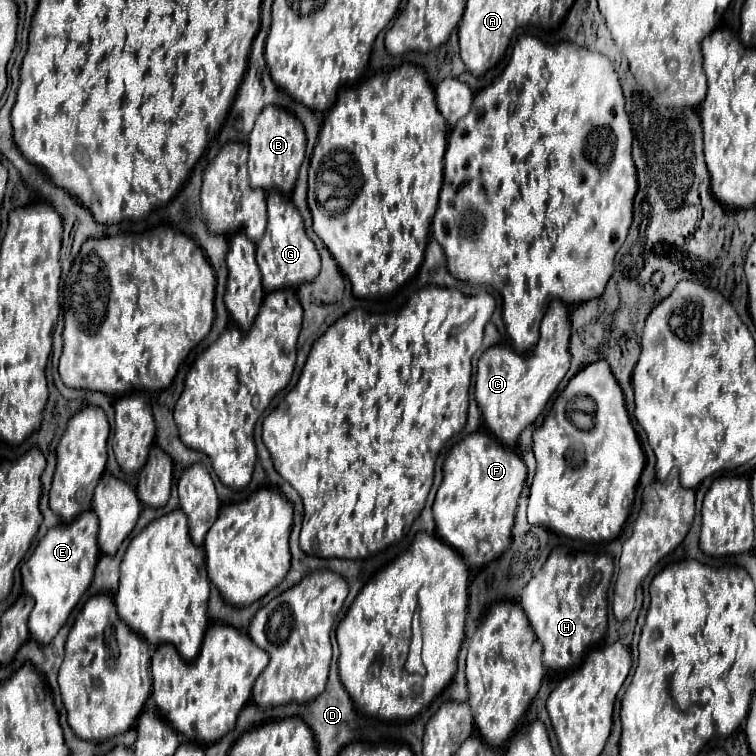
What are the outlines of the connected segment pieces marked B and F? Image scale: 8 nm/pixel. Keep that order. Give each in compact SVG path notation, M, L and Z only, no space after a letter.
M267 105L249 135L249 183L251 187L259 187L265 191L281 191L283 195L291 195L299 167L305 157L305 127L303 123L277 105Z
M475 431L459 441L443 463L443 483L433 503L437 535L461 553L467 565L479 567L511 545L517 501L527 477L525 463L489 433Z

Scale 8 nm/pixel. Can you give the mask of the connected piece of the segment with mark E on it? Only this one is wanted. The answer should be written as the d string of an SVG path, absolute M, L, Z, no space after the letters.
M83 511L83 515L77 515L75 521L51 527L47 535L37 543L33 555L23 563L23 589L35 601L35 607L29 615L29 631L31 637L39 643L49 643L57 635L57 631L69 619L73 607L79 603L81 595L87 591L99 557L97 527L99 525L95 513Z

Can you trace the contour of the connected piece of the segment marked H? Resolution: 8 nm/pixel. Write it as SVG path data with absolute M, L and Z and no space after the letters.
M557 547L547 557L547 563L521 591L521 607L535 629L537 639L543 645L543 663L551 669L577 669L583 661L583 653L605 639L607 631L607 589L613 577L613 557L611 555L575 555L571 557L563 547Z

